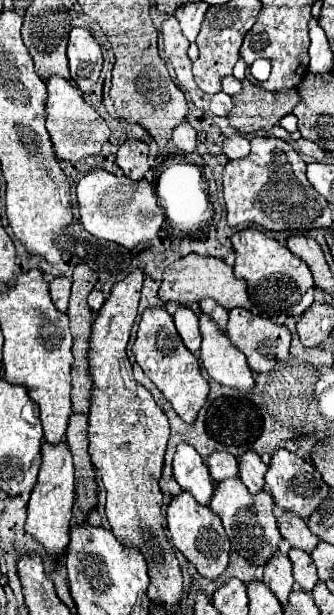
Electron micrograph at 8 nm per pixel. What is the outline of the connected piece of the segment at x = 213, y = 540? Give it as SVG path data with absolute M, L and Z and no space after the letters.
M178 494L174 496L174 500L170 502L168 510L166 510L166 518L168 518L168 530L170 530L170 538L174 542L174 546L186 556L186 560L208 580L216 580L220 578L226 568L228 568L228 554L230 554L230 542L226 538L224 526L218 518L218 514L214 514L210 508L206 506L198 506L198 502L194 500L192 494Z

